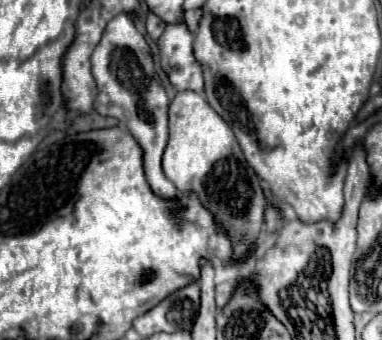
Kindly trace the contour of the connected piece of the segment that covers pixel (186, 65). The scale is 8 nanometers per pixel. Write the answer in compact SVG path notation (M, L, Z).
M169 24L157 42L161 68L177 90L203 92L201 68L193 58L193 34L185 24Z

